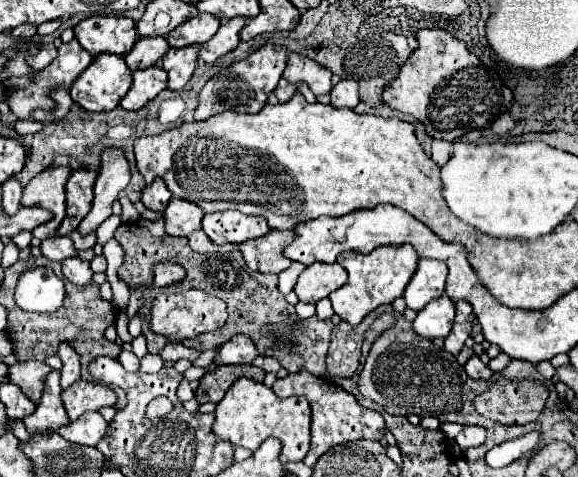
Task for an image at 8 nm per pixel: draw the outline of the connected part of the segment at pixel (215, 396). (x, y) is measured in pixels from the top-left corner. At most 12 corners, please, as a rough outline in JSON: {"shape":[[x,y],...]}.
{"shape":[[221,365],[201,377],[199,403],[219,403],[239,377],[263,383],[255,365]]}

